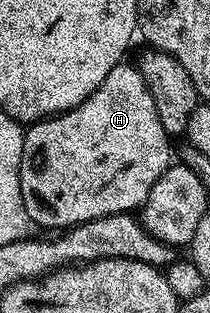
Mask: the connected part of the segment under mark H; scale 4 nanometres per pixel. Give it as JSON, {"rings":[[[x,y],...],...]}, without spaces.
{"rings":[[[128,65],[110,68],[99,88],[74,109],[31,123],[25,129],[20,165],[22,204],[37,227],[71,228],[111,214],[139,211],[146,196],[150,196],[152,185],[173,165],[170,135],[162,128],[162,120],[158,120],[154,96],[139,69]]]}

